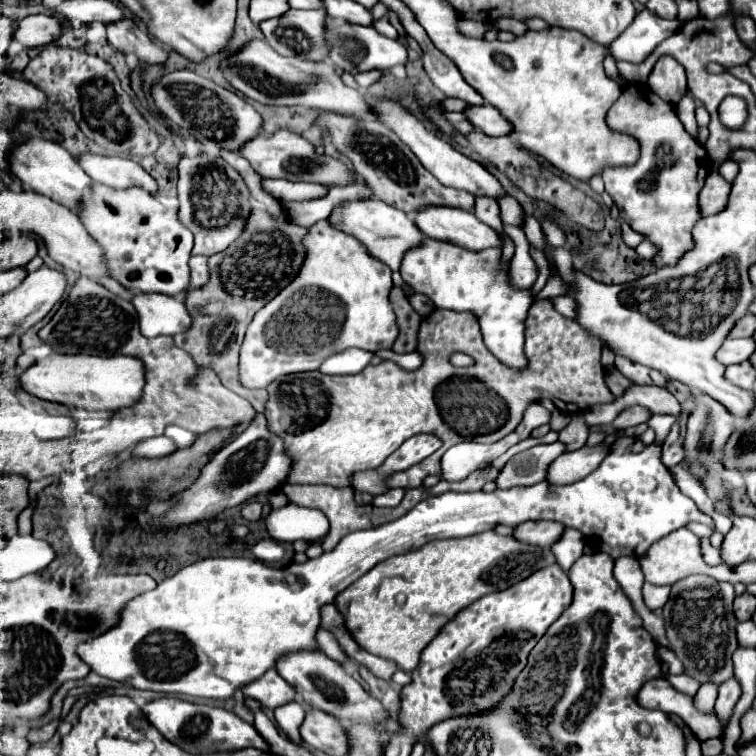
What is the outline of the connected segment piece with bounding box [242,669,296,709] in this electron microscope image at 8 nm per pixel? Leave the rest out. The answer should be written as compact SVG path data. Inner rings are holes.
M268 669L268 673L260 677L260 681L254 681L252 685L244 685L242 693L246 697L260 701L264 707L270 709L276 709L296 699L296 691L278 675L276 669Z

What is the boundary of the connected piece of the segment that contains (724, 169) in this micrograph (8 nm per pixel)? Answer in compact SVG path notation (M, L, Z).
M724 161L720 167L718 167L718 171L722 173L722 177L726 179L726 181L734 181L734 177L738 175L738 163L736 161Z

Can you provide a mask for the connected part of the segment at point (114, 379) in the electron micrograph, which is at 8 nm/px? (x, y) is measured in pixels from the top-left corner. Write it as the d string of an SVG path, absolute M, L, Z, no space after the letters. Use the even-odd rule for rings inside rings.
M52 353L24 373L20 373L20 387L30 395L62 403L66 407L78 407L88 411L116 411L134 405L144 389L144 365L136 357L96 357L96 355L60 355Z

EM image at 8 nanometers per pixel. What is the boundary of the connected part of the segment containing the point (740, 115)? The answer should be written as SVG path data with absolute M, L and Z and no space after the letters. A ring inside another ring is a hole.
M726 97L720 103L720 117L726 117L726 125L742 129L746 121L746 101L742 97Z

